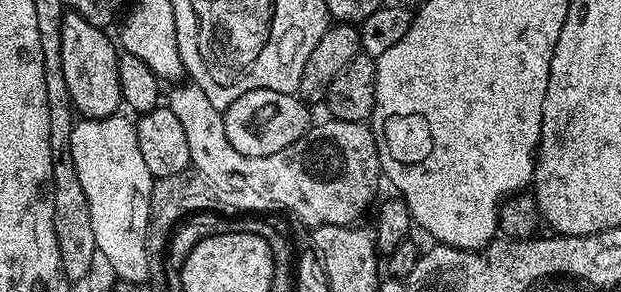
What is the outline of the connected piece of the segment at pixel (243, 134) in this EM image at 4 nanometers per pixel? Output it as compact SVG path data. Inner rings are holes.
M249 90L224 110L224 133L237 153L247 157L267 157L300 139L313 125L310 106L296 94L274 90Z

